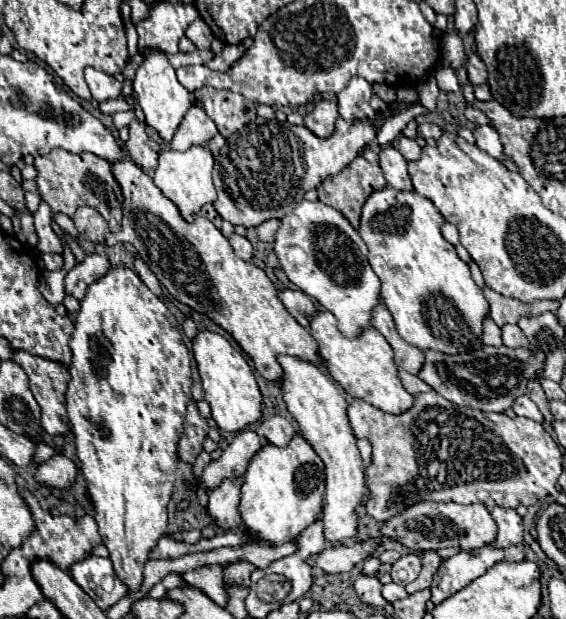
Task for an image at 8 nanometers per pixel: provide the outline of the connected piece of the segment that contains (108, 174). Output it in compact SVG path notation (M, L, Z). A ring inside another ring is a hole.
M56 148L46 156L36 156L34 166L38 170L36 184L42 194L42 200L46 200L54 212L64 212L72 218L78 206L88 204L104 216L112 232L120 232L122 192L120 192L118 182L112 176L112 166L108 164L108 160L100 156L92 156L90 152L72 154L68 150Z

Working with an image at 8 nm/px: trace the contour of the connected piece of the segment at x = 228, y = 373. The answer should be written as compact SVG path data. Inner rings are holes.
M208 330L198 332L192 344L192 352L202 378L204 400L210 404L212 418L216 420L218 428L224 432L238 432L254 424L262 416L262 394L258 390L256 376L244 356L234 350L224 336Z

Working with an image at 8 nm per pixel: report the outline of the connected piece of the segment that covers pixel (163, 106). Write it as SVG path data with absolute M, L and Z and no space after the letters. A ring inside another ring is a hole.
M138 48L138 52L144 56L144 62L136 68L134 76L134 90L138 94L140 108L144 110L146 122L162 136L162 140L170 142L176 128L180 126L184 114L192 106L190 92L176 80L176 72L172 64L168 62L168 56L160 52L160 48Z

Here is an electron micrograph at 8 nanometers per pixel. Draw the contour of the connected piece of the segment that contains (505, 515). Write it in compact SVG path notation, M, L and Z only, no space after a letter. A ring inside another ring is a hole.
M492 508L492 518L498 524L498 538L496 538L496 546L498 548L506 548L512 544L520 544L522 542L522 518L514 508Z

